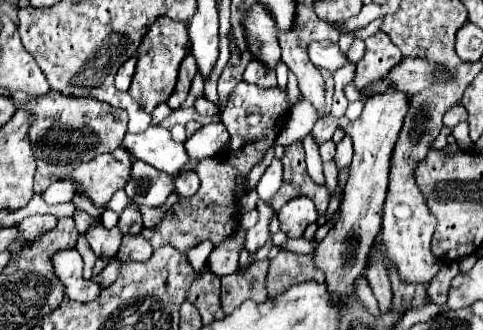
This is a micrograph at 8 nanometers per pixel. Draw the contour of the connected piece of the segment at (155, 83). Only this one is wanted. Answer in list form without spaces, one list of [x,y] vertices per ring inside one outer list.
[[[168,16],[158,18],[150,30],[144,34],[138,46],[138,64],[136,74],[132,78],[128,94],[146,110],[152,112],[158,104],[166,102],[176,86],[178,66],[182,58],[190,52],[190,38],[186,38],[186,22],[176,22]]]

